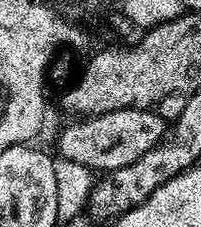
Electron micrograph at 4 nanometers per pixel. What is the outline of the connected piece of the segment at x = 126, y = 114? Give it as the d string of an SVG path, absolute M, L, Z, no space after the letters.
M114 109L78 121L82 122L61 132L57 153L95 172L109 172L135 163L145 152L154 150L168 130L168 124L153 109Z

